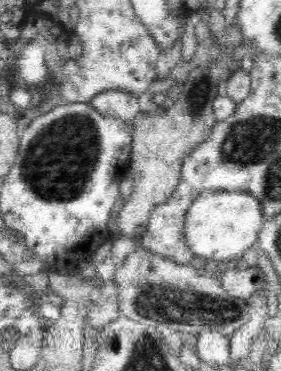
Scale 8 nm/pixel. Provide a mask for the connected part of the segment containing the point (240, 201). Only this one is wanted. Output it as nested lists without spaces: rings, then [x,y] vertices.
[[[226,190],[203,191],[191,202],[186,212],[185,222],[183,222],[185,243],[193,251],[194,256],[205,259],[210,267],[217,267],[225,261],[241,257],[245,250],[257,245],[258,232],[264,225],[264,219],[261,203],[251,193]]]

